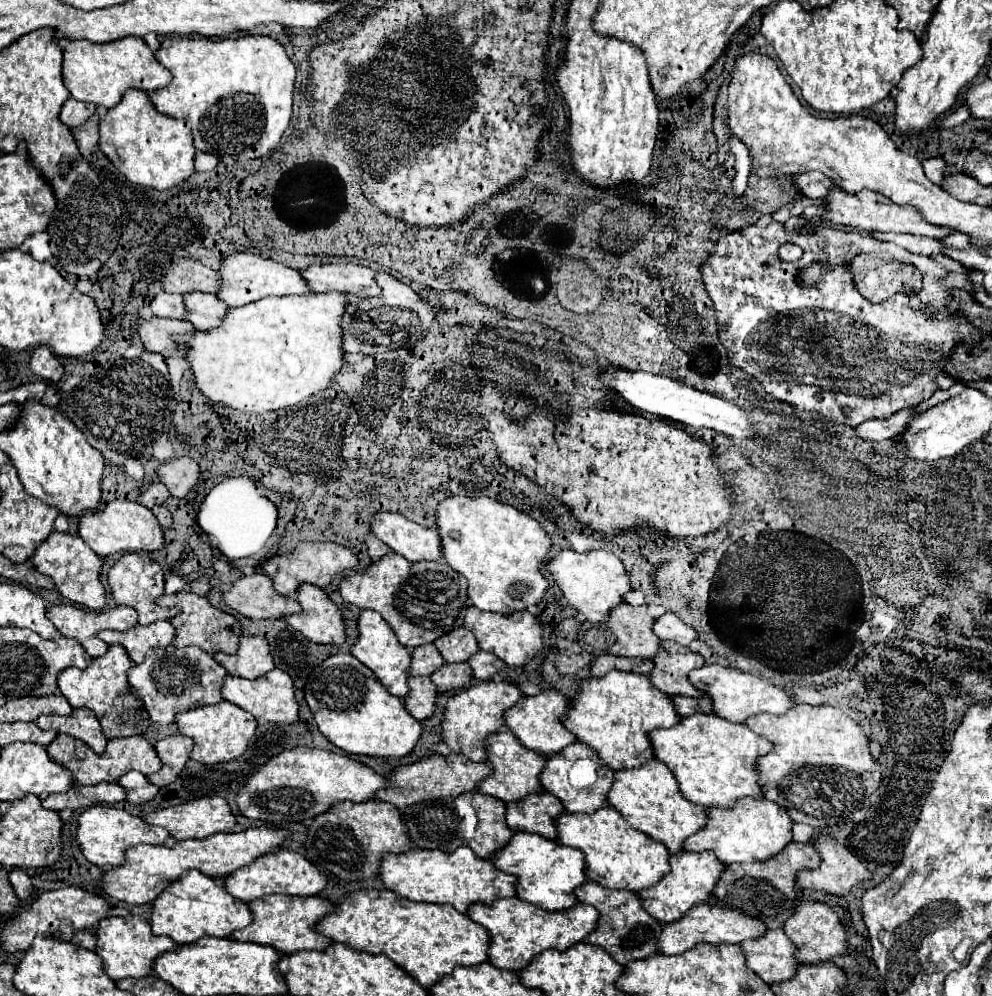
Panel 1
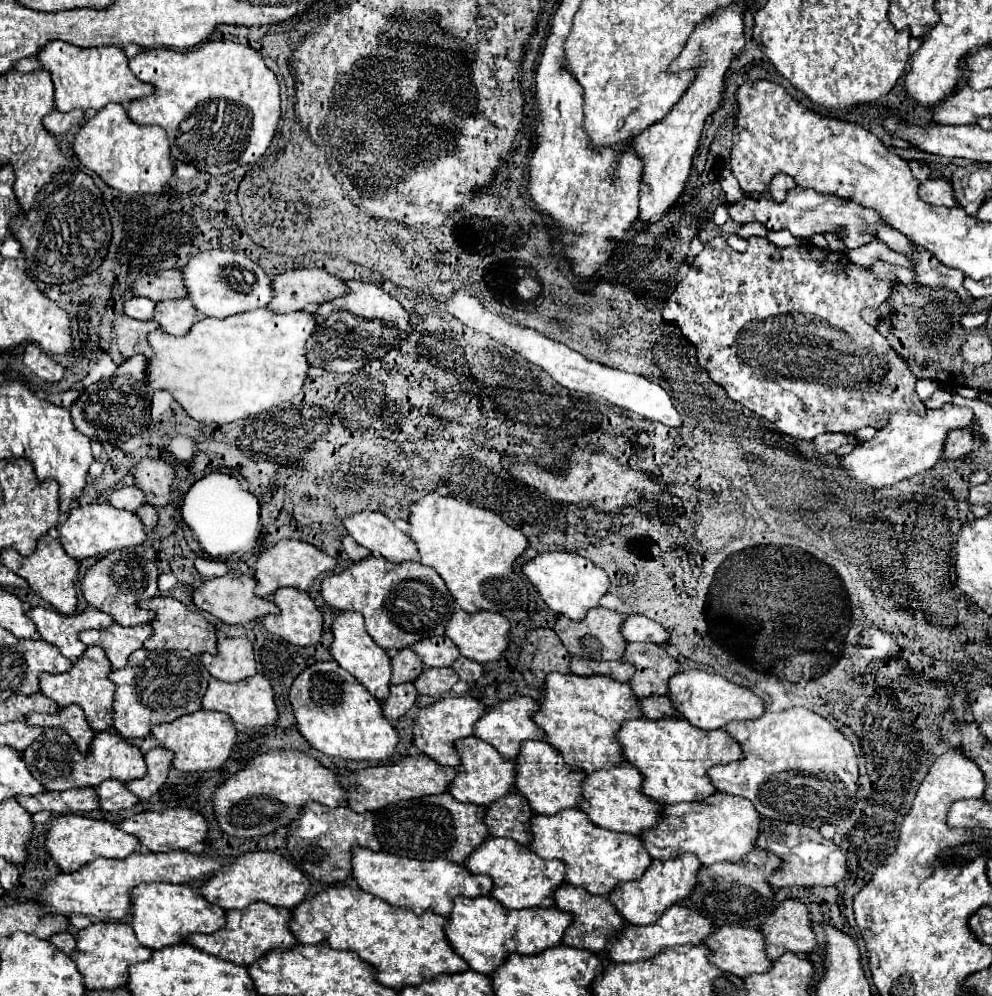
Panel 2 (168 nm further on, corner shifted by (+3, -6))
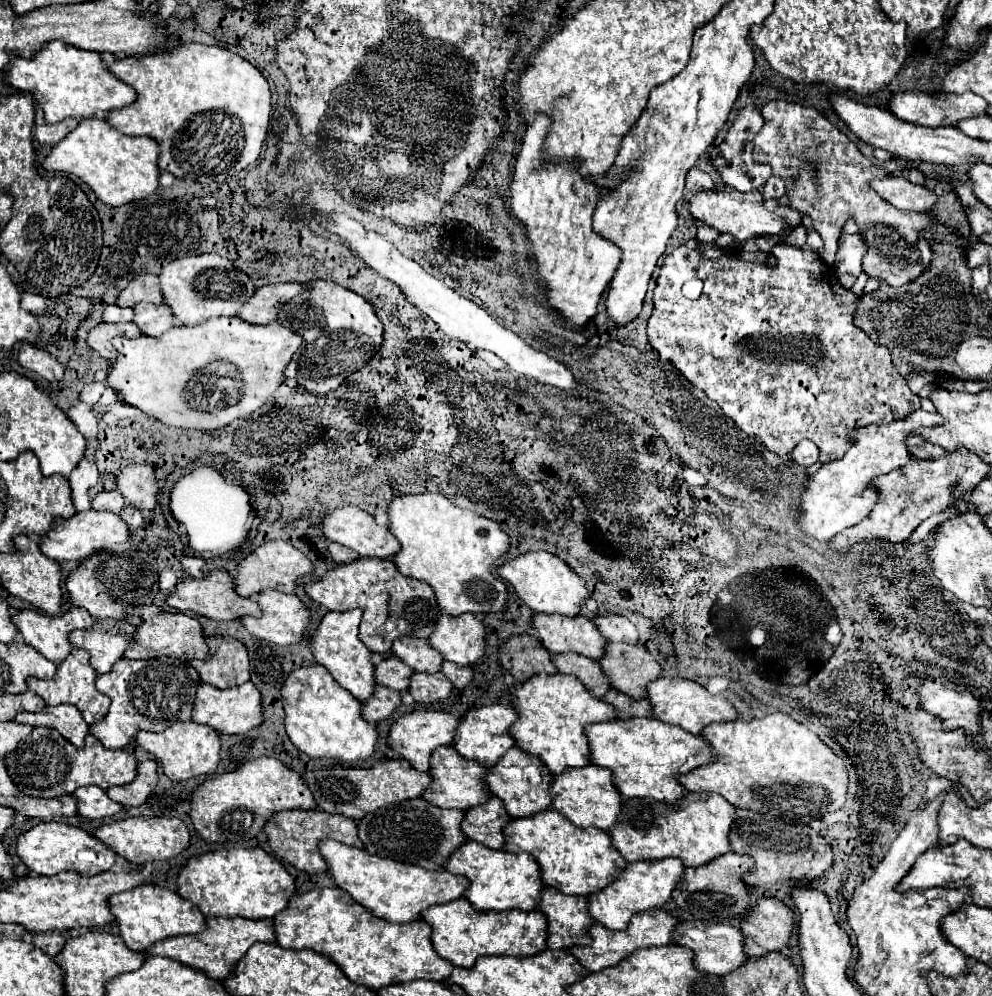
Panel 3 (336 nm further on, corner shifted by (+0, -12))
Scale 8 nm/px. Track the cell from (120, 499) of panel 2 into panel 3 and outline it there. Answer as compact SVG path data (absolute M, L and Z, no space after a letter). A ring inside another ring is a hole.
M104 491L98 493L92 501L90 501L94 511L110 511L110 513L120 513L120 509L124 507L124 499L122 495L118 495L118 491Z

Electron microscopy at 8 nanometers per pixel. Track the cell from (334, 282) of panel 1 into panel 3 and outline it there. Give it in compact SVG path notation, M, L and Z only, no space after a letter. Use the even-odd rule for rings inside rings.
M274 283L274 285L264 285L254 291L254 295L242 305L238 311L238 319L254 325L268 325L276 323L278 319L278 307L282 303L288 303L302 291L304 285L298 283Z

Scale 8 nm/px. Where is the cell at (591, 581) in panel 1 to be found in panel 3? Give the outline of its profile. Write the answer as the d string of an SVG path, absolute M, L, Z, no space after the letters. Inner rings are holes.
M546 551L518 555L516 559L498 567L498 577L510 583L522 603L536 613L558 613L566 617L576 617L580 613L580 603L590 595L584 581L566 563L562 563L562 559Z

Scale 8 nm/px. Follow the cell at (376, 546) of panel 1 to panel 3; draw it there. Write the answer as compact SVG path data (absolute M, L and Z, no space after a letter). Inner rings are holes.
M328 543L328 551L330 551L334 563L344 563L344 561L348 563L348 561L354 561L354 559L360 557L358 553L354 553L354 551L350 551L348 547L338 545L338 543Z

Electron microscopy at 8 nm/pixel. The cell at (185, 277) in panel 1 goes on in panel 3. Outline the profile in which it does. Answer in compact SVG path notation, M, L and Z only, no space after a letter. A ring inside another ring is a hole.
M140 275L128 283L128 287L118 295L118 307L132 307L134 303L162 303L162 295L158 295L158 277L156 275Z

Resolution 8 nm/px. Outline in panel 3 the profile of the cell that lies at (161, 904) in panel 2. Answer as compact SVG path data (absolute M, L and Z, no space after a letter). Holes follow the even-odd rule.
M144 883L130 891L124 891L120 895L112 895L108 899L110 911L120 927L120 937L124 939L124 945L132 951L144 951L144 947L150 947L156 941L162 941L166 937L174 935L186 935L186 933L198 933L204 931L204 915L198 911L198 907L186 899L182 899L176 891Z

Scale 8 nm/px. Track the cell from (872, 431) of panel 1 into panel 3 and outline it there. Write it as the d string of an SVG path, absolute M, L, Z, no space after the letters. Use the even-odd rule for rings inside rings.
M802 441L792 453L790 453L790 461L802 467L810 467L812 463L816 463L818 459L818 447L814 447L814 443L810 441Z

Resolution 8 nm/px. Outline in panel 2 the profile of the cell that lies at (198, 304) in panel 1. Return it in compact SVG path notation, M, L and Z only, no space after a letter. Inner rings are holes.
M171 299L159 301L155 307L155 321L169 335L187 335L191 327L201 319L199 311L191 303L191 299Z

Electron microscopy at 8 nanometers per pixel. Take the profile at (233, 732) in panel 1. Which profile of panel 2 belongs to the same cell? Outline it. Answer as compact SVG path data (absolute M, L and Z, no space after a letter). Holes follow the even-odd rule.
M197 711L191 715L185 715L171 723L155 725L151 731L153 737L159 739L159 743L175 753L175 767L181 771L209 771L219 769L225 765L225 761L231 757L231 751L237 743L237 729L235 723L227 713L219 711Z

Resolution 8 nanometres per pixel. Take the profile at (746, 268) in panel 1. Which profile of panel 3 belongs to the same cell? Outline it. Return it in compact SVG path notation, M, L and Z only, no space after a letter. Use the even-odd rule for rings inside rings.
M780 242L772 247L772 257L776 259L774 267L768 265L768 255L766 253L732 251L724 257L720 257L720 259L702 261L700 253L690 251L686 245L674 249L670 255L666 255L664 265L660 269L660 275L656 279L658 285L654 289L654 313L648 321L648 343L658 353L658 357L662 361L672 363L686 381L690 381L696 389L704 391L708 399L716 401L720 405L720 409L724 411L724 415L730 417L736 427L740 427L750 437L760 437L760 445L766 447L768 451L784 457L802 439L810 439L820 449L818 461L820 463L830 463L830 461L840 459L850 449L850 437L848 437L850 431L860 429L860 427L868 427L868 425L882 425L882 423L892 423L896 419L902 419L908 413L920 409L920 399L908 389L904 377L892 365L890 351L886 351L886 347L882 347L882 345L876 345L874 341L870 341L870 337L866 337L862 333L862 329L854 327L854 311L858 307L858 297L850 289L844 289L838 283L836 273L830 265L826 265L807 244L803 247L797 247ZM692 277L698 277L704 283L704 289L702 289L702 295L700 295L698 301L688 301L680 291L680 287Z

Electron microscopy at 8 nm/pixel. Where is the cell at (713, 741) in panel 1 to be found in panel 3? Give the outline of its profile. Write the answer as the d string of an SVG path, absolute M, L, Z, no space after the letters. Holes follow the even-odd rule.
M652 717L592 723L584 731L590 741L590 763L612 771L612 783L622 797L650 797L662 803L674 803L674 799L686 795L676 775L714 761L710 745L700 735L690 735L678 725L658 723Z

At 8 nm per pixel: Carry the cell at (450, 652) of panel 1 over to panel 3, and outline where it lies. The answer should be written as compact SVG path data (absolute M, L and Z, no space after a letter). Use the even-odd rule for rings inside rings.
M398 637L392 643L392 653L414 671L436 673L442 667L442 655L432 647L426 647L426 639L418 637Z

